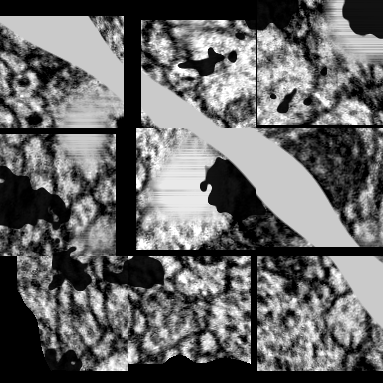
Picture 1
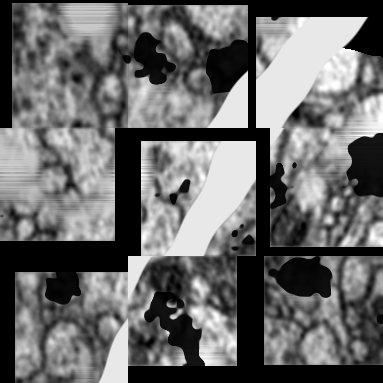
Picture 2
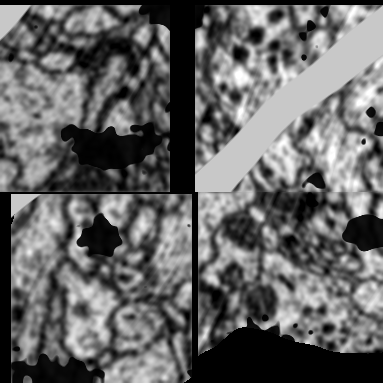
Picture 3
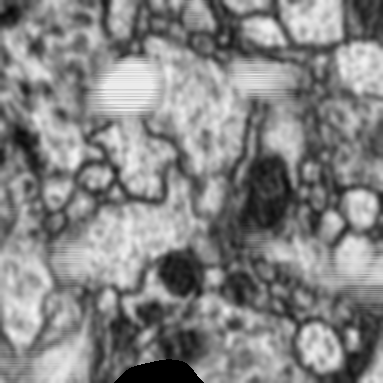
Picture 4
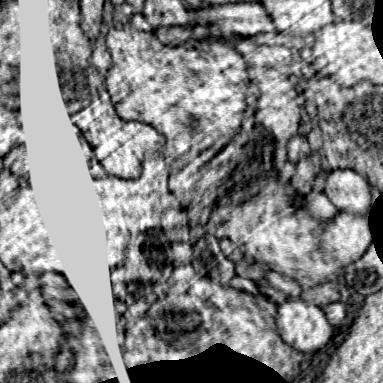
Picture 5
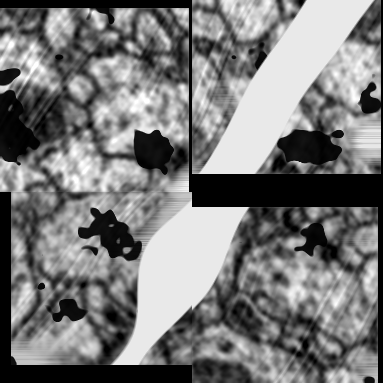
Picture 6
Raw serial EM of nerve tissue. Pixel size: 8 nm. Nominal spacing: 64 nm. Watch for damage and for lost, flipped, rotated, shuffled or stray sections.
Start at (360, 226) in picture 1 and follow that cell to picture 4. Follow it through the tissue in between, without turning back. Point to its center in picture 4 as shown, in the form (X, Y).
(302, 298)

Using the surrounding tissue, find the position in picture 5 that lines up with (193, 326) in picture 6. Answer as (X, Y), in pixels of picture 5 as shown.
(167, 268)

